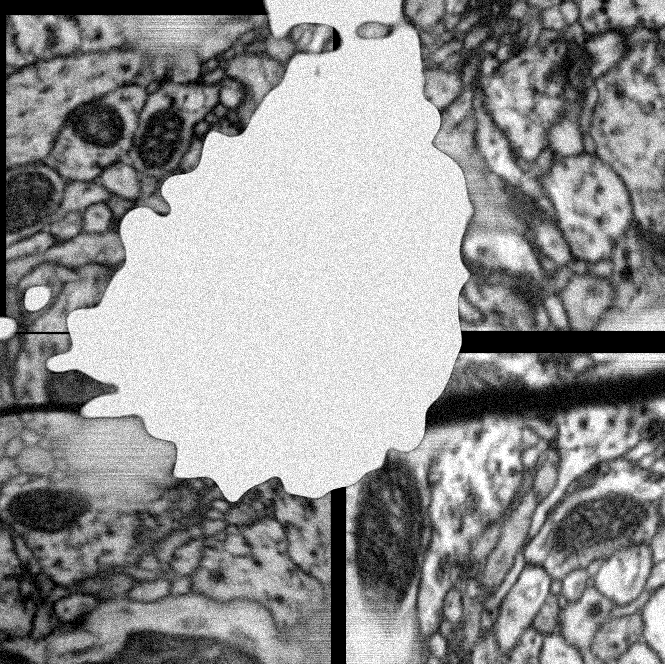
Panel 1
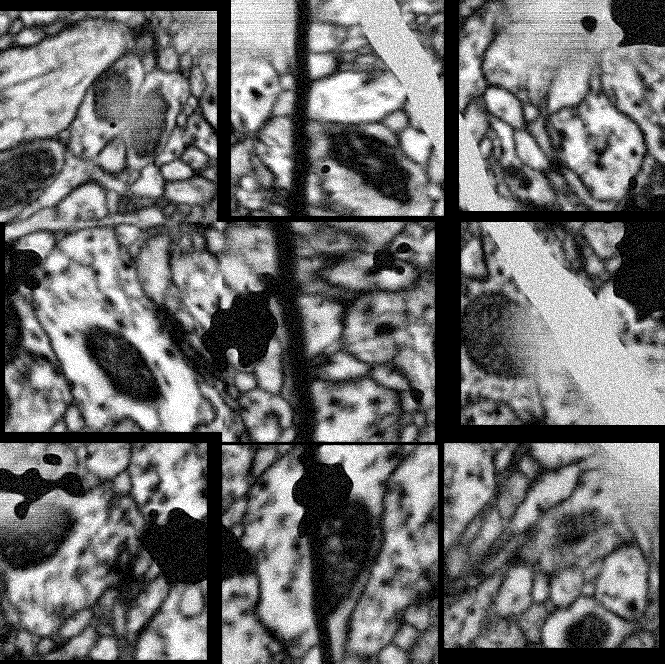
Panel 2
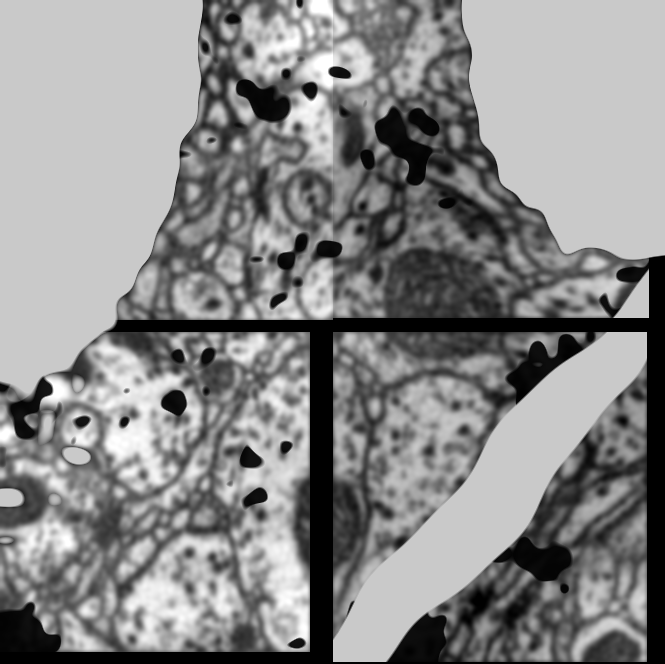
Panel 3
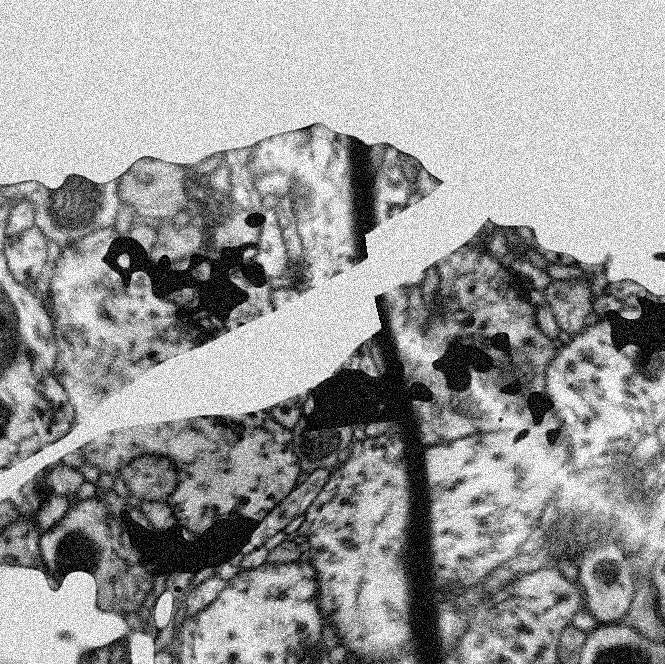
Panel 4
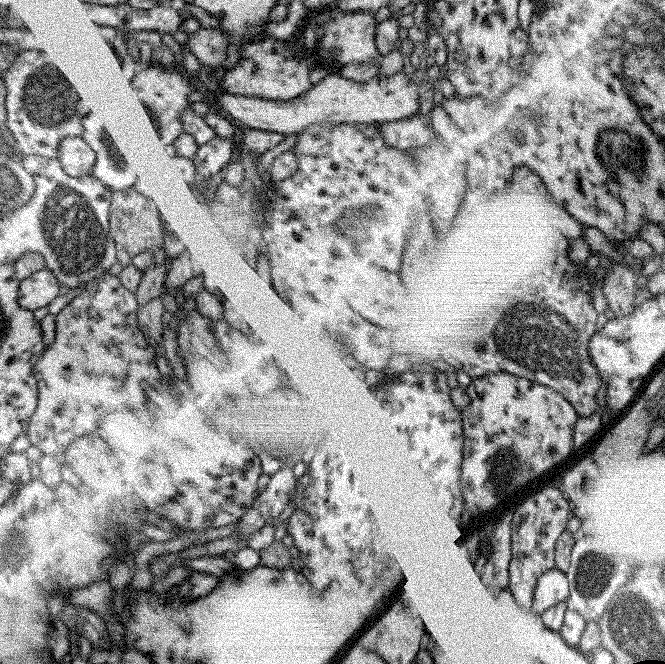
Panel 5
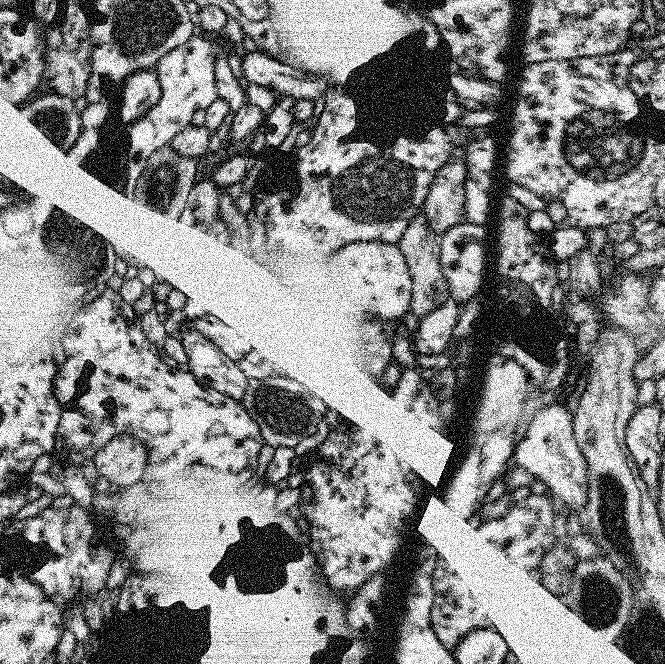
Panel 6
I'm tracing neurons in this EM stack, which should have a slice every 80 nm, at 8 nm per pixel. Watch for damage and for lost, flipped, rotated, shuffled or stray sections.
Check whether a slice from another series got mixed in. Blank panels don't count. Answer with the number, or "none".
none

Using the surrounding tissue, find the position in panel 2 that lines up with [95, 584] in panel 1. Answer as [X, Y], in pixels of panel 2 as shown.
[69, 641]

